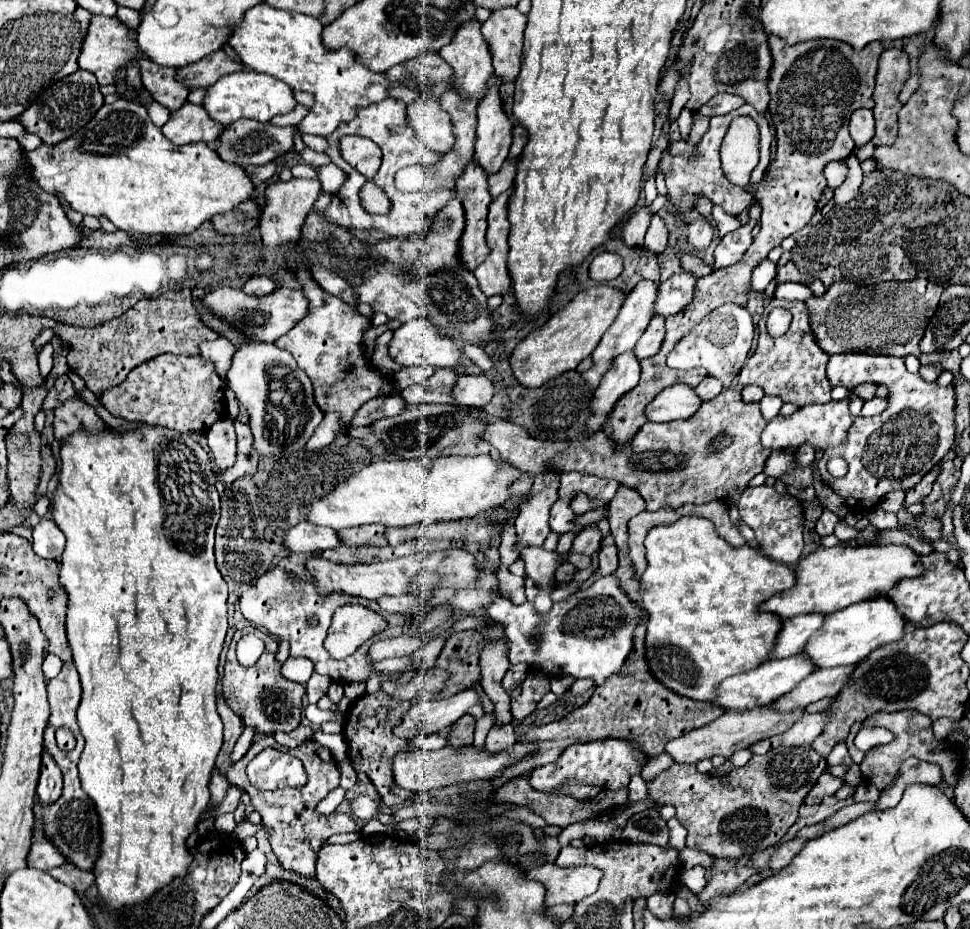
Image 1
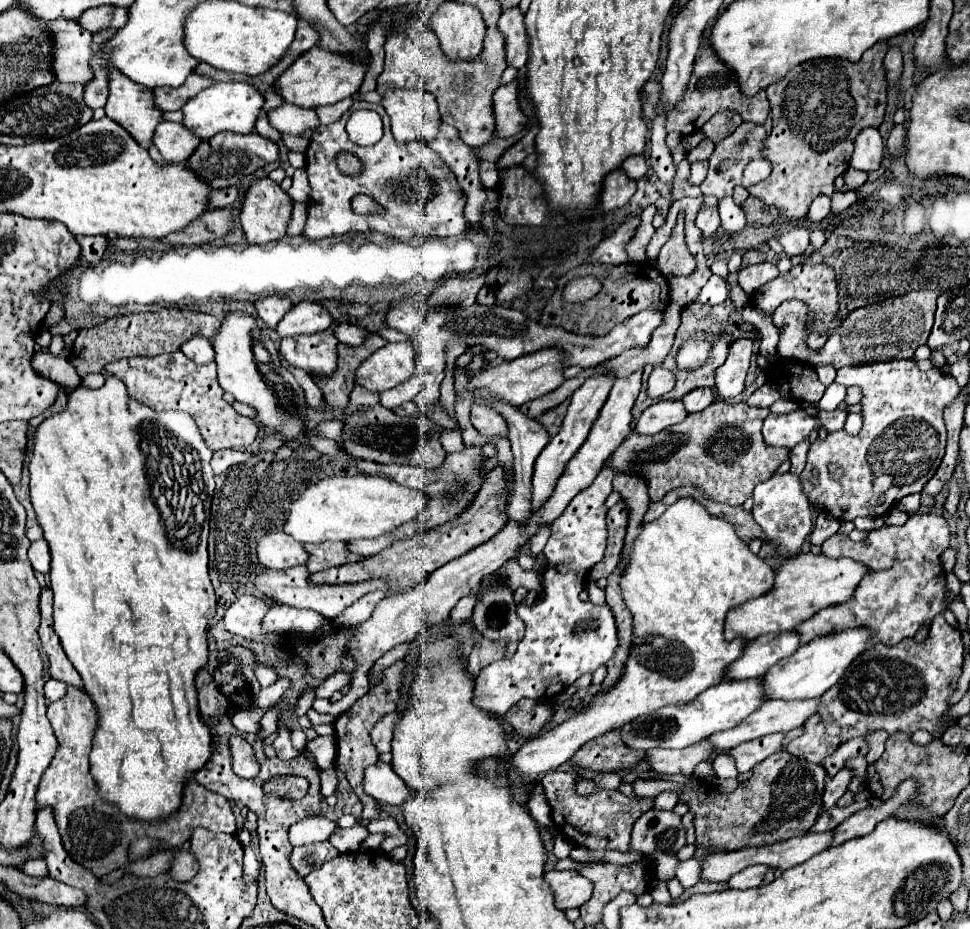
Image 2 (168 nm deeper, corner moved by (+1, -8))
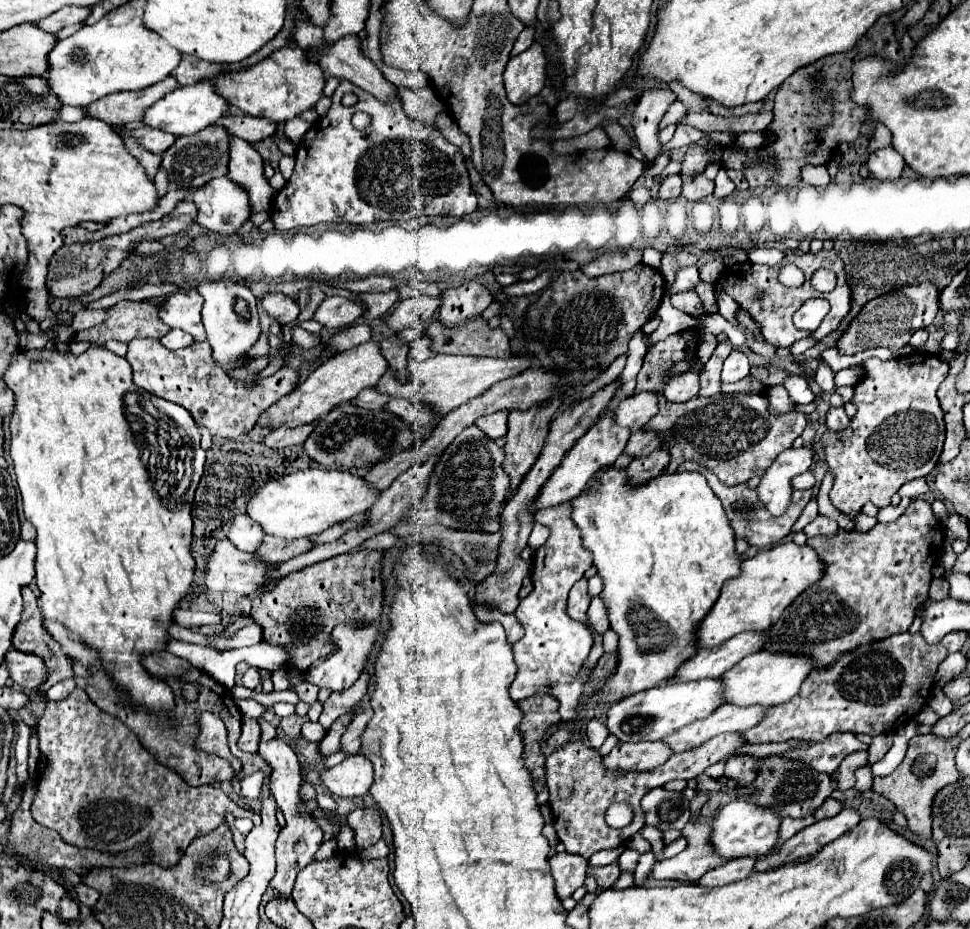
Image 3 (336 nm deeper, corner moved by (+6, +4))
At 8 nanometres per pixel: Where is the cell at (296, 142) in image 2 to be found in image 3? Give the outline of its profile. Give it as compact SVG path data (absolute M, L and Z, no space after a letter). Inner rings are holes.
M227 116L223 120L217 120L217 124L231 128L231 132L235 132L237 138L243 138L247 142L259 142L267 136L273 136L279 128L277 122L251 116Z

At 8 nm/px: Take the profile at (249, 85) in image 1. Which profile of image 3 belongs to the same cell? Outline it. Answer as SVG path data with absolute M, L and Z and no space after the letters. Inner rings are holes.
M199 80L191 86L181 86L167 96L163 96L159 102L155 102L147 112L143 122L153 128L161 128L165 132L171 132L175 136L185 136L185 134L197 134L199 130L215 124L219 118L229 116L229 102L215 92L215 84L211 80Z

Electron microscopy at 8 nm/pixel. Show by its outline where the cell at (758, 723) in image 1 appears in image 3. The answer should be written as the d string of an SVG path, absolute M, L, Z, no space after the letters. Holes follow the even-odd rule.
M619 742L605 758L605 768L613 770L651 770L661 766L673 756L673 750L665 742Z

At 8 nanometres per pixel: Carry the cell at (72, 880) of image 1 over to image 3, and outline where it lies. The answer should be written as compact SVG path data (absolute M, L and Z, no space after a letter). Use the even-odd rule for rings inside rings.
M77 884L75 886L75 894L77 894L77 898L79 898L79 902L81 904L85 904L85 906L93 906L95 904L95 900L99 898L99 892L95 892L91 886L85 886L85 884Z

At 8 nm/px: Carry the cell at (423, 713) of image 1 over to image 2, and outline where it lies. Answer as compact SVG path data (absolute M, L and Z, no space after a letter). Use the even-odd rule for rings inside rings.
M392 712L392 714L386 714L384 718L380 718L376 722L376 726L372 728L370 732L370 738L372 738L372 744L376 746L378 754L388 754L390 752L390 742L392 742L392 730L394 730L394 722L398 720L398 712Z

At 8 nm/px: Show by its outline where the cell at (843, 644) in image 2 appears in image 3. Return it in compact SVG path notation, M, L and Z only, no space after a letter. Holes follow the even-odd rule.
M761 650L757 654L751 654L743 658L731 672L725 672L721 676L725 690L725 702L737 704L737 706L751 706L751 704L767 704L767 706L777 706L793 696L799 694L801 684L813 670L815 660L805 654L791 654L791 652L771 652L771 650Z

